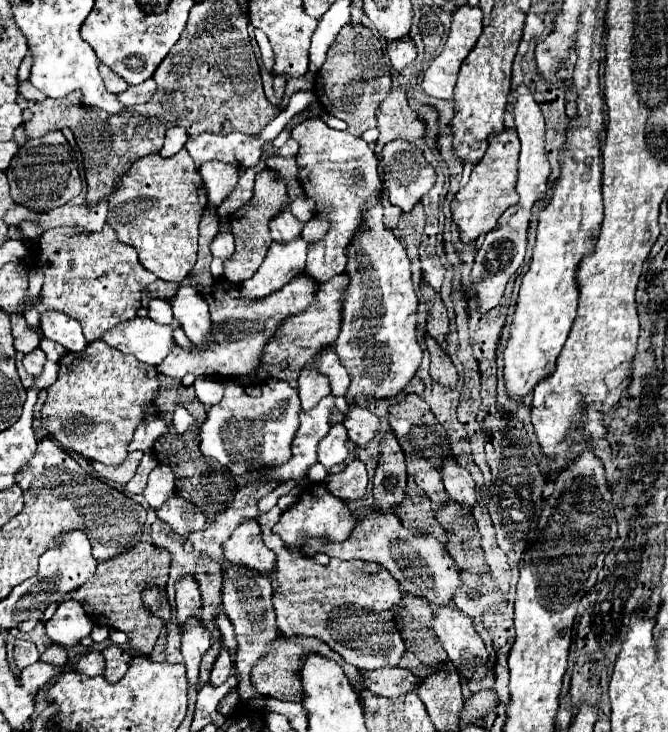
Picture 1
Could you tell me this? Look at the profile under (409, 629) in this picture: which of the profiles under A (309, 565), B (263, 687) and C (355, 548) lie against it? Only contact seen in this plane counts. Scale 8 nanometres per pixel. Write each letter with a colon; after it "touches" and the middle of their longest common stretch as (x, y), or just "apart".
A: touches (397, 628)
B: apart
C: touches (419, 596)

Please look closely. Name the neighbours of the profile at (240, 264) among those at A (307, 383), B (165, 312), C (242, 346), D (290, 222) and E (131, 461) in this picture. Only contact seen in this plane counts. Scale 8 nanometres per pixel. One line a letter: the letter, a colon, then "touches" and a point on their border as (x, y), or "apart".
A: apart
B: apart
C: touches (229, 282)
D: touches (271, 219)
E: apart

